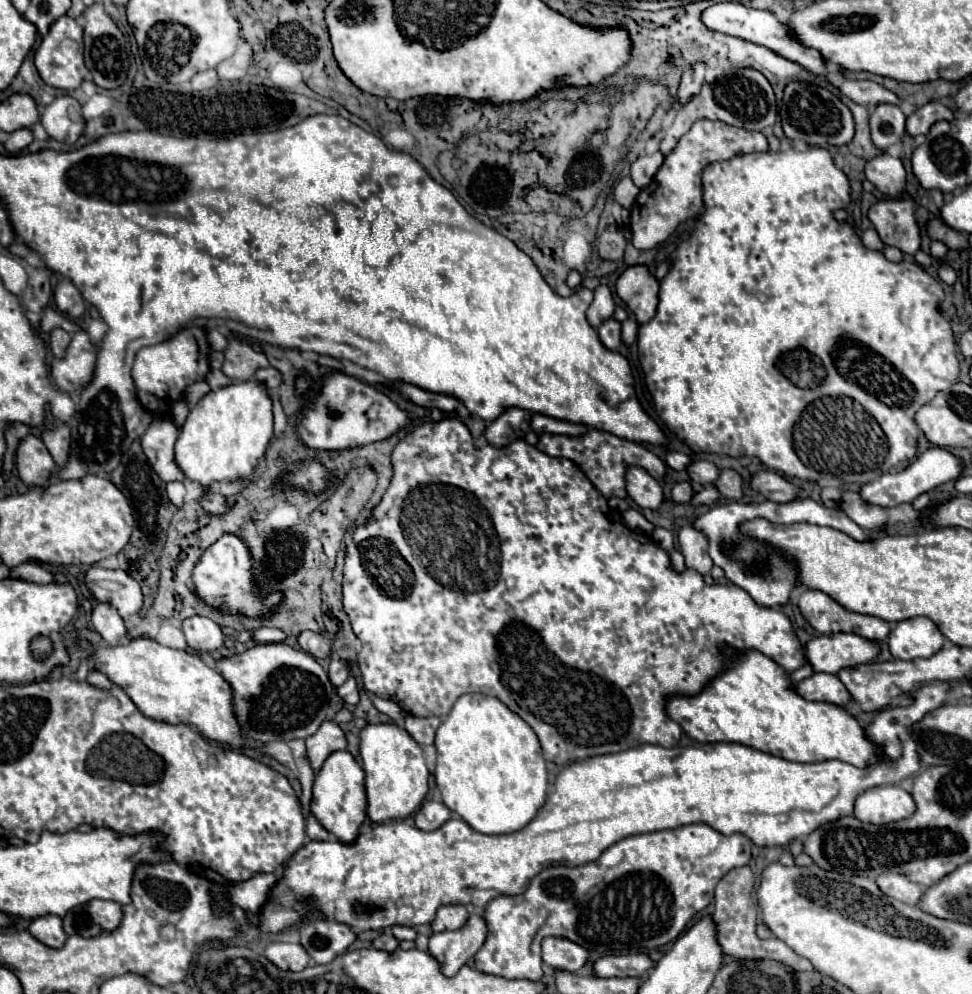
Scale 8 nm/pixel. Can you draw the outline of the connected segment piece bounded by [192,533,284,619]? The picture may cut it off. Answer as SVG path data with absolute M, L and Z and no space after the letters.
M224 533L216 543L204 549L198 563L194 565L192 589L212 609L228 611L232 615L244 615L250 619L258 619L258 617L270 619L272 611L276 611L278 605L284 601L284 593L274 591L274 593L260 595L254 583L254 565L256 565L256 559L252 557L248 545L238 535Z

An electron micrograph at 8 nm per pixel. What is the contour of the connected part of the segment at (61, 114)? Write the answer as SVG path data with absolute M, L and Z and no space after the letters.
M68 95L56 97L40 111L40 123L52 139L72 145L84 129L80 103Z

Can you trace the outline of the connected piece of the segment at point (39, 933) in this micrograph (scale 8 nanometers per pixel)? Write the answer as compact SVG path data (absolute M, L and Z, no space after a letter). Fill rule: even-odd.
M46 915L46 917L38 917L30 923L28 929L40 943L52 947L52 949L60 949L66 941L66 933L62 929L62 919L56 915Z

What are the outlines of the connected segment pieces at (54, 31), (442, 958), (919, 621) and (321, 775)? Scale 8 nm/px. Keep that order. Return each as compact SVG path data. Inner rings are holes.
M68 15L54 21L52 27L50 27L50 33L44 37L44 41L40 43L40 47L38 47L36 55L34 55L34 63L36 63L36 69L38 69L38 73L42 77L42 81L46 85L50 85L50 87L64 89L64 91L78 89L83 81L93 81L92 74L84 65L82 49L84 49L82 27Z
M470 913L462 929L432 933L428 947L430 955L440 961L442 973L452 977L458 973L462 965L466 965L468 959L476 955L484 941L486 941L486 921L482 921L482 915Z
M914 617L896 623L888 635L894 659L918 659L934 655L944 643L944 635L928 617Z
M334 751L324 761L322 769L314 777L312 787L312 815L338 837L338 841L352 843L358 835L362 821L366 819L366 793L364 793L364 769L348 751Z

